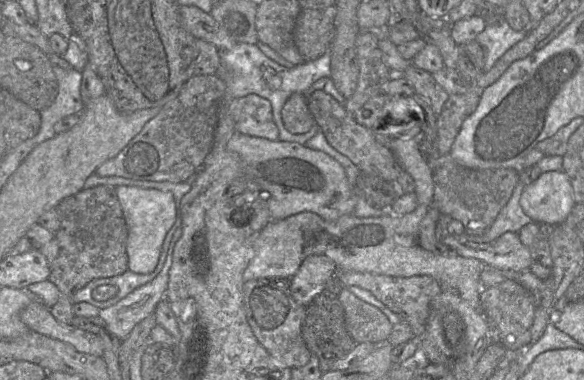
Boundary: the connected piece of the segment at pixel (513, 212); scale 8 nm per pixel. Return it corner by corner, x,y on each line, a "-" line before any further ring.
519,181
511,199
485,233
481,235
468,235
464,233
463,235
458,236
458,240
462,244
467,243
468,241
488,243
496,240
507,232
518,233
525,225
532,223
533,220
525,214
520,204
524,189
524,183

